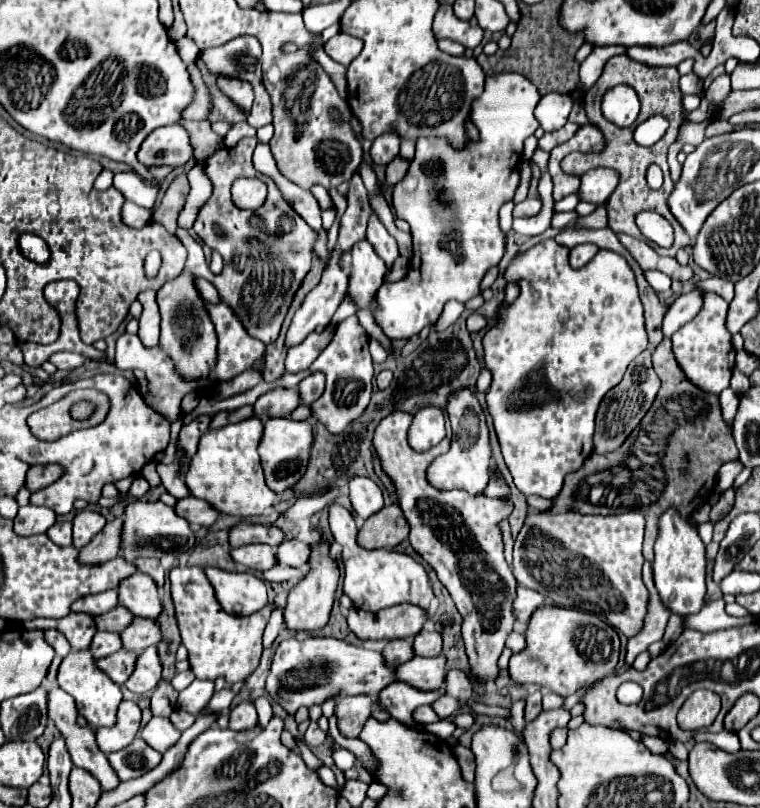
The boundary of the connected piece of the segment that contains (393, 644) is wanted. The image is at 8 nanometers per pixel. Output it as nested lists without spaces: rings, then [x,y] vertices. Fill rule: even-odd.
[[[408,639],[388,641],[386,647],[382,649],[382,657],[388,667],[398,667],[400,663],[406,663],[408,659],[414,657],[412,655],[412,641],[408,641]]]

